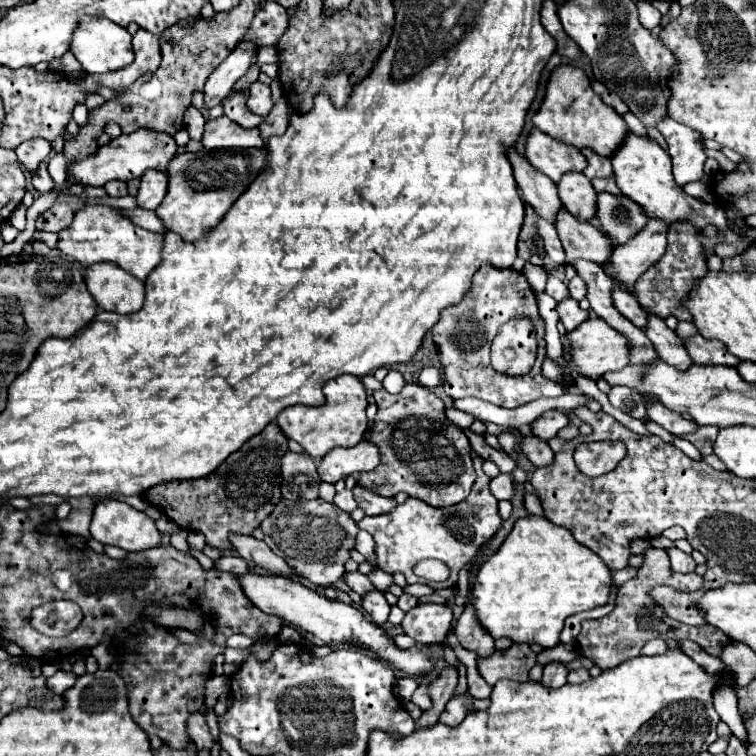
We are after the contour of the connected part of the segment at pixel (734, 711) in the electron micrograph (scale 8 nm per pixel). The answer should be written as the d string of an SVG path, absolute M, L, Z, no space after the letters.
M721 683L715 691L713 691L713 705L721 717L721 721L725 721L731 729L731 733L747 743L747 731L743 727L741 715L739 715L739 705L737 705L737 693L735 693L735 683Z

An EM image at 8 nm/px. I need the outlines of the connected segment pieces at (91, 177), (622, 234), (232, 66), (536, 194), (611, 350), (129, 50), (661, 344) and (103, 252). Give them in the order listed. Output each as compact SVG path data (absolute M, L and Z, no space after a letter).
M137 129L129 135L119 135L117 139L111 139L107 145L99 147L93 155L87 155L71 163L67 169L67 181L93 187L101 187L113 179L129 181L141 177L147 169L167 169L167 163L173 159L175 153L177 153L177 143L173 141L171 135L149 129Z
M597 193L597 213L595 213L601 233L607 235L615 245L627 243L631 237L635 237L647 223L647 215L641 209L641 205L633 203L627 195L619 193Z
M241 41L237 45L237 49L233 49L229 53L229 57L211 73L209 81L205 83L205 105L207 109L219 105L229 93L231 93L231 87L237 79L241 79L247 69L251 67L251 61L255 57L255 43L251 41Z
M515 147L507 149L507 157L513 167L513 175L515 175L515 181L521 189L525 203L535 207L535 211L541 217L545 217L547 221L553 223L553 217L555 217L557 209L561 207L555 183L547 175L543 175L539 169L529 165L529 161L525 157L521 157L515 151Z
M601 317L583 321L577 329L567 333L567 339L571 343L571 357L573 357L573 363L575 363L577 371L591 377L591 379L599 379L607 371L619 371L625 365L629 365L631 347L627 343L627 339L621 337L621 333L617 333L617 329L613 329Z
M85 19L85 21L81 21L81 25L77 27L77 33L73 35L71 51L77 57L77 61L81 63L83 71L87 71L91 75L119 71L119 69L131 65L133 59L135 59L131 35L127 33L127 29L121 27L121 25L115 25L113 21L105 21L105 19Z
M645 309L645 311L647 311L645 335L653 343L657 355L663 361L667 361L669 365L677 367L677 369L687 369L687 365L691 363L691 357L689 357L687 349L683 347L683 341L675 335L675 331L671 331L665 325L665 319L663 317L657 317L649 309Z
M85 205L79 209L69 227L59 231L57 247L71 259L93 265L101 261L111 261L123 267L125 271L133 273L137 279L145 281L153 267L161 261L163 251L163 235L137 227L129 217L121 215L115 207L109 205Z

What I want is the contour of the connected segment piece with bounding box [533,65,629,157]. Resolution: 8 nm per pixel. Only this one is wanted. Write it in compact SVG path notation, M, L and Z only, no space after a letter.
M559 65L551 71L545 97L533 115L533 125L563 143L573 147L589 147L603 157L609 157L609 153L621 145L621 137L625 137L625 131L629 129L619 113L605 105L601 97L591 89L591 81L585 71L575 65Z

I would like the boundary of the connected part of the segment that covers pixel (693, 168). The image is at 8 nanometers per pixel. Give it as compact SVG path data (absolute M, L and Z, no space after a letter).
M663 117L657 129L663 133L668 144L669 154L673 159L673 179L677 185L685 185L691 181L703 181L705 171L705 145L697 131L673 121L671 117Z

